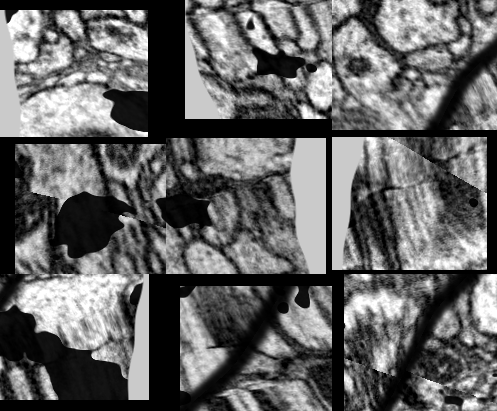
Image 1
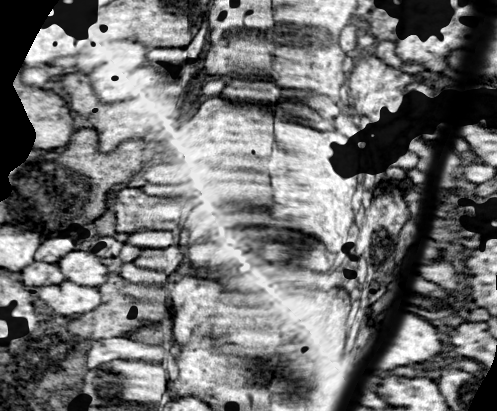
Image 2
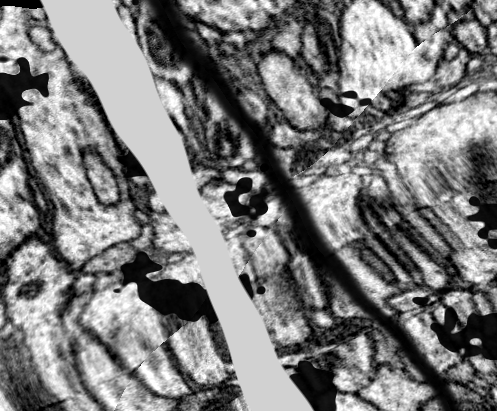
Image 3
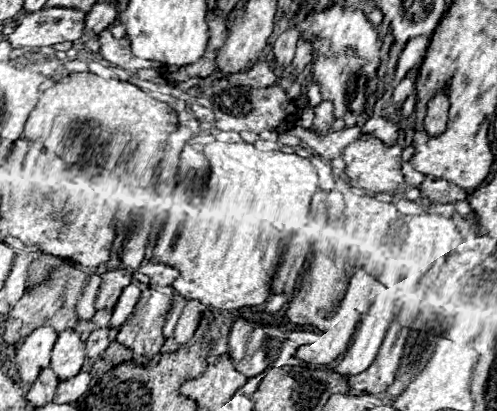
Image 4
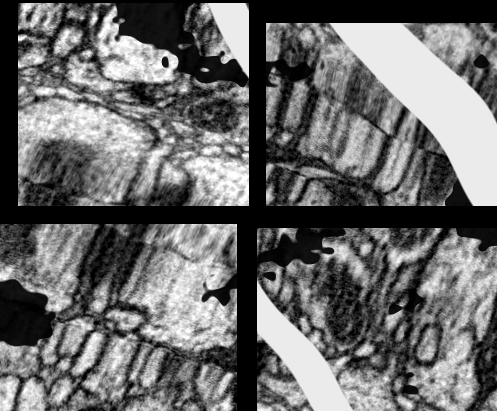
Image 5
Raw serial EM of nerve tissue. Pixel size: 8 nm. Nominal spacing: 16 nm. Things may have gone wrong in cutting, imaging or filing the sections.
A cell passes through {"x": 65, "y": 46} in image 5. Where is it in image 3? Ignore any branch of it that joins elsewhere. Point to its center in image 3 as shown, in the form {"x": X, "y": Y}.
{"x": 472, "y": 35}

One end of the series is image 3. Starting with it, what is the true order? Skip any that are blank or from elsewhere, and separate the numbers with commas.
3, 2, 4, 1, 5

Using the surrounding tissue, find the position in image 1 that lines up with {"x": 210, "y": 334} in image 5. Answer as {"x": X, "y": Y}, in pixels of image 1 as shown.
{"x": 225, "y": 161}

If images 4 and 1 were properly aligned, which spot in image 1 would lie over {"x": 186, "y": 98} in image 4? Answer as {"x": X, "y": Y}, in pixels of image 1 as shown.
{"x": 484, "y": 370}

